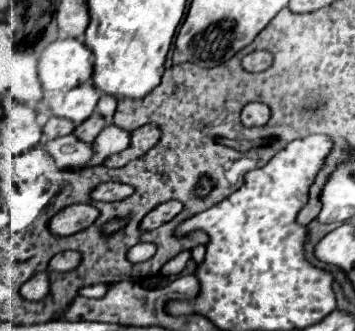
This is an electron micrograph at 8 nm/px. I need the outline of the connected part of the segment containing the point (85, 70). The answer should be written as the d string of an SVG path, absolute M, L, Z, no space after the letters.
M59 38L39 56L39 80L45 90L71 90L91 80L93 54L81 38Z

